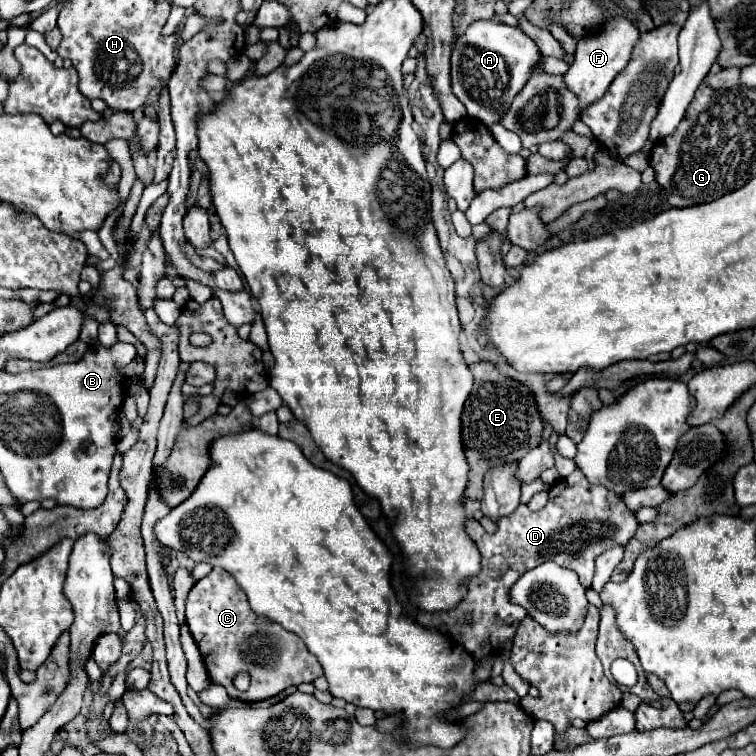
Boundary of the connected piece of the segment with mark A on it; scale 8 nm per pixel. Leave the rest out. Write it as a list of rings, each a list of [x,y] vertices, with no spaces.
[[[480,19],[480,21],[472,23],[472,27],[468,27],[464,31],[464,35],[460,35],[454,43],[452,91],[466,105],[470,117],[474,117],[490,127],[494,123],[500,123],[500,115],[504,115],[504,111],[508,111],[508,105],[512,103],[514,95],[520,93],[524,83],[530,79],[532,67],[538,63],[538,59],[540,59],[540,51],[536,47],[536,43],[530,37],[526,37],[518,27],[500,23],[496,19]]]

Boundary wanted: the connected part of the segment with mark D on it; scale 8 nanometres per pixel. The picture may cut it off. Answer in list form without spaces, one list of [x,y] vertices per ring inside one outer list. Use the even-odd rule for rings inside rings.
[[[576,469],[552,485],[548,505],[542,511],[530,511],[528,505],[518,505],[512,515],[502,517],[496,525],[496,533],[490,535],[476,519],[464,523],[468,537],[476,543],[482,555],[480,575],[466,583],[468,593],[464,595],[464,601],[450,611],[418,611],[416,617],[422,625],[450,631],[454,641],[462,643],[476,661],[500,653],[504,645],[514,639],[520,621],[528,615],[522,607],[508,603],[508,591],[522,573],[544,561],[554,561],[560,567],[574,569],[580,583],[588,589],[592,585],[596,557],[616,545],[624,547],[634,537],[638,521],[634,511],[624,505],[622,495],[590,483],[584,473]],[[466,611],[472,613],[472,623],[468,625],[464,623]]]

